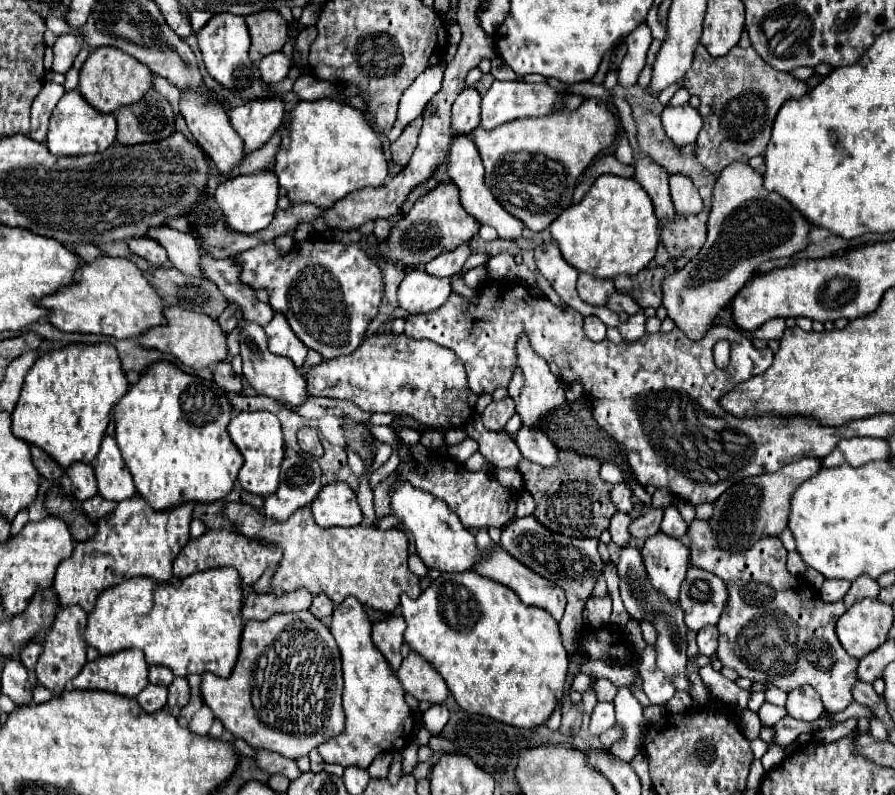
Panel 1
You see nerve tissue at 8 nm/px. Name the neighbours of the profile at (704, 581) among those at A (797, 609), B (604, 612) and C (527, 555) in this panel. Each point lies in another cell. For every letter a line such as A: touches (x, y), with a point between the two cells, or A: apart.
A: touches (721, 581)
B: apart
C: apart

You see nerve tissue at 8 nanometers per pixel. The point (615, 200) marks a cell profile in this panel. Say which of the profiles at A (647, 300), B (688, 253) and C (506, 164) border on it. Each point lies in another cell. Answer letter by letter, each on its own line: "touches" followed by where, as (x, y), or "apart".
A: touches (630, 275)
B: touches (659, 231)
C: touches (559, 215)

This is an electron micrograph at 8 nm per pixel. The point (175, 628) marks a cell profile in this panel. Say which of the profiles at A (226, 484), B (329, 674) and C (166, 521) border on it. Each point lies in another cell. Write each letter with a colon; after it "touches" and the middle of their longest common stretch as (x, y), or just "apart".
A: apart
B: touches (235, 662)
C: touches (126, 579)

